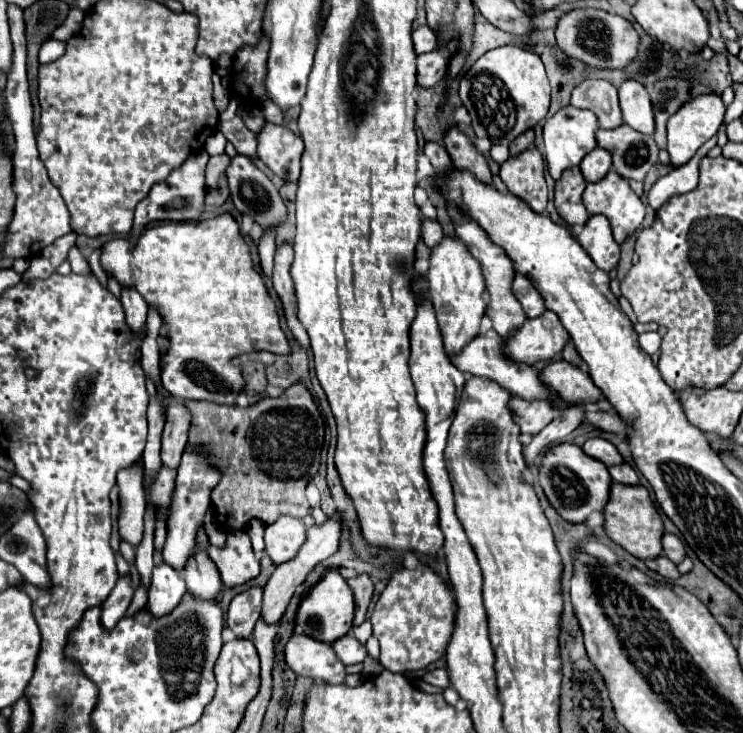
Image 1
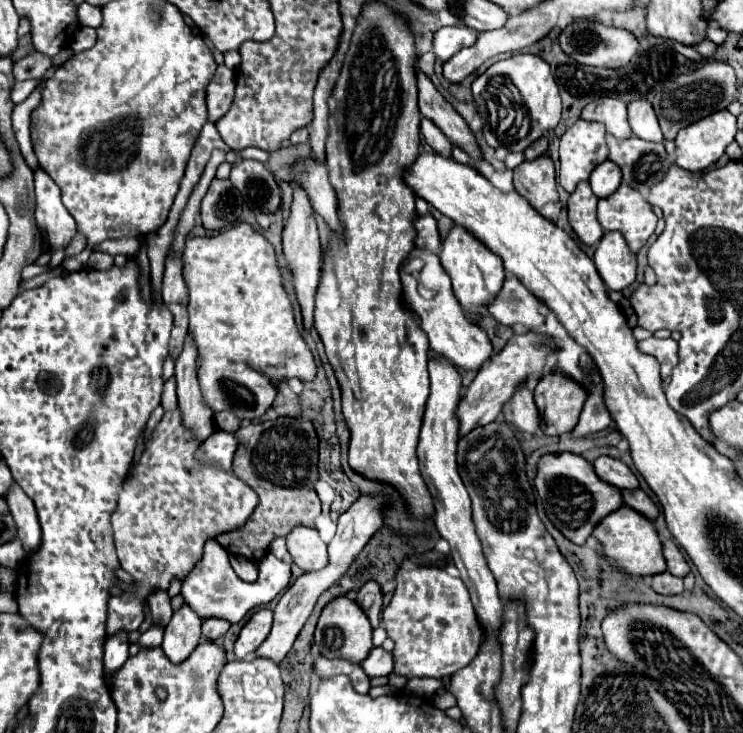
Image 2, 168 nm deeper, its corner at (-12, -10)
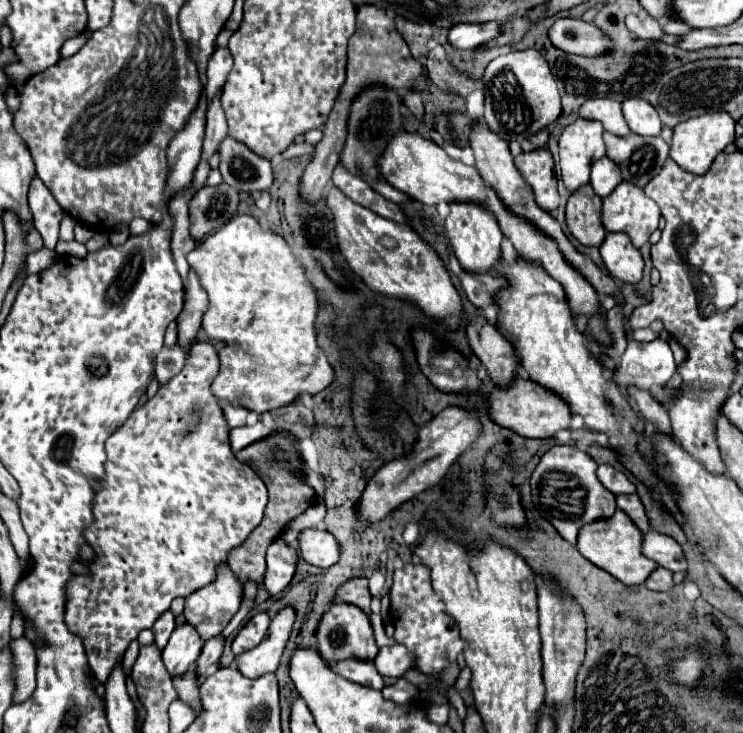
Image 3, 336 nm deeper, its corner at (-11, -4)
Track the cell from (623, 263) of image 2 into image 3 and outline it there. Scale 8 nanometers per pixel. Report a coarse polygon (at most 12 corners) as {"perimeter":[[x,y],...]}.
{"perimeter":[[625,233],[599,247],[611,277],[639,283],[643,257]]}

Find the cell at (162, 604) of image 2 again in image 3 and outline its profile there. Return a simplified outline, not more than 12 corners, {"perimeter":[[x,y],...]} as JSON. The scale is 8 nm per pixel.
{"perimeter":[[171,611],[155,621],[155,645],[159,649],[167,645],[175,617]]}

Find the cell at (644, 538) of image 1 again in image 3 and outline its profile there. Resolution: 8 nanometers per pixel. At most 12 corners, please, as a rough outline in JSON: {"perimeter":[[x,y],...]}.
{"perimeter":[[637,495],[583,525],[575,547],[625,585],[657,567],[641,553],[649,527]]}

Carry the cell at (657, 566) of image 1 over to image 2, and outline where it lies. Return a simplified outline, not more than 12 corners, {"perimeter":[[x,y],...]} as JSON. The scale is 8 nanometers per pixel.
{"perimeter":[[670,571],[652,577],[652,589],[662,595],[684,591],[684,581]]}

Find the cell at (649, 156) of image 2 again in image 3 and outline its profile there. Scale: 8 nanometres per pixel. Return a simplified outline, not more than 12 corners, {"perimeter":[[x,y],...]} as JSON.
{"perimeter":[[605,131],[607,157],[639,189],[669,157],[661,137]]}

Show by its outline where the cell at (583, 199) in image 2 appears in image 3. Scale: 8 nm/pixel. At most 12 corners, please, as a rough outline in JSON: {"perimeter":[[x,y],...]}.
{"perimeter":[[591,185],[567,201],[567,227],[581,245],[599,247],[601,197]]}

